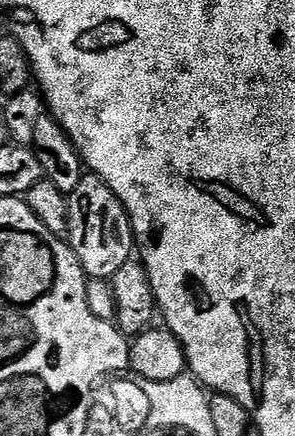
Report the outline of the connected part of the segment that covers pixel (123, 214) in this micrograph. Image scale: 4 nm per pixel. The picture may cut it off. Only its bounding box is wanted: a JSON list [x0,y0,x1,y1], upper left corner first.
[68,173,135,280]

